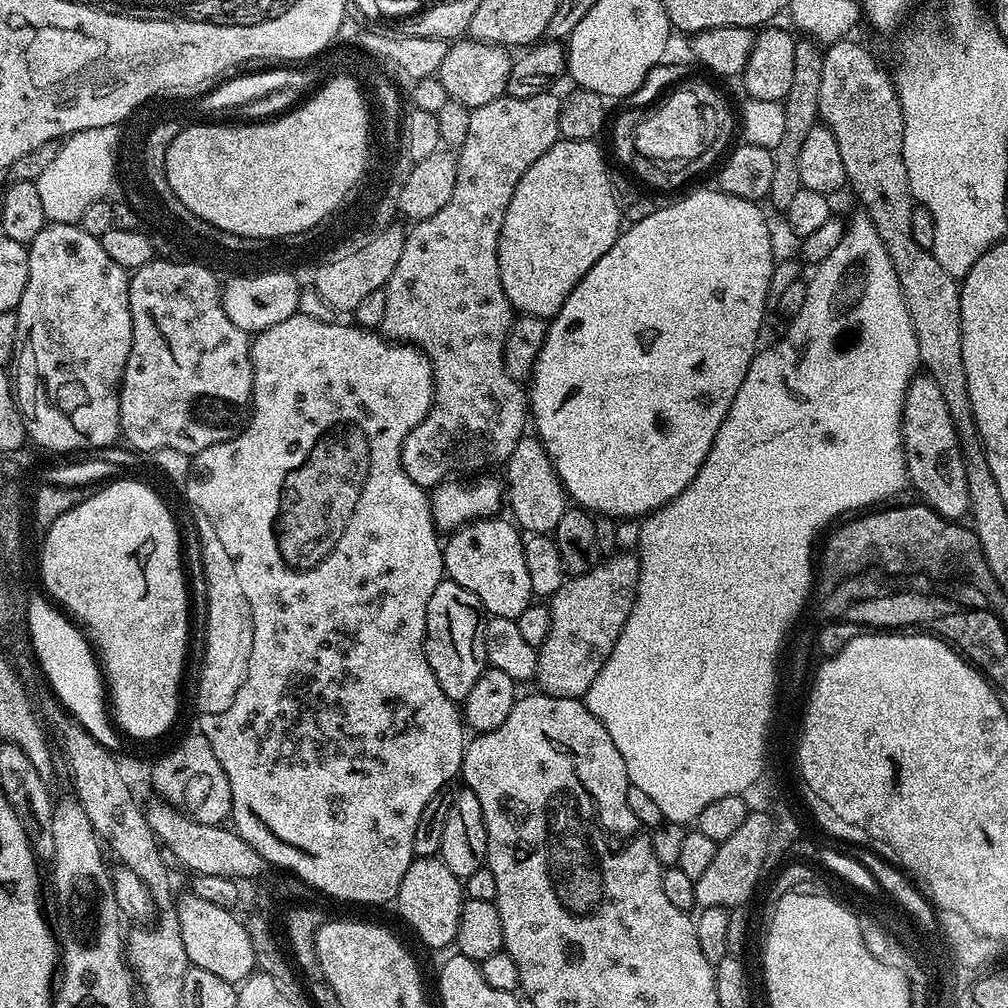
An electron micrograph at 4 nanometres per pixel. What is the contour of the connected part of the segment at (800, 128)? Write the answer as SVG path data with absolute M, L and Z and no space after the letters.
M802 38L794 46L794 79L790 81L790 94L782 101L786 114L786 130L782 133L782 142L772 152L774 158L774 182L770 182L770 201L780 214L787 213L790 201L800 189L800 175L798 174L798 157L802 154L806 134L817 127L820 107L818 94L822 82L822 66L824 56L819 45L813 39Z

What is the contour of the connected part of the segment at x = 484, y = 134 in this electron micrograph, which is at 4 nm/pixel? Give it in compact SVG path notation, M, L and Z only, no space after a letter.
M549 90L526 98L514 98L505 94L494 102L486 102L482 106L471 109L470 127L466 130L466 142L458 149L456 161L458 178L454 182L454 194L450 194L450 202L446 202L446 206L442 206L442 210L438 210L438 214L430 214L430 218L417 220L407 229L402 246L402 258L398 258L398 266L394 266L394 274L390 274L387 284L382 289L386 294L386 318L382 325L383 335L389 341L403 342L412 345L413 348L420 349L432 364L432 383L434 385L432 405L426 418L422 422L418 422L418 426L414 426L414 430L408 432L408 437L405 438L400 451L400 455L404 457L405 468L408 469L419 488L431 490L437 484L444 483L453 474L460 474L456 472L480 474L488 470L491 464L498 463L499 460L500 463L507 462L510 454L514 454L514 446L518 446L518 442L526 435L526 429L529 427L530 405L525 385L508 373L504 361L504 347L506 346L508 331L512 328L514 309L506 298L506 290L502 290L502 278L498 270L498 238L502 230L502 222L506 218L506 206L510 206L510 198L514 198L514 190L518 186L522 174L526 174L526 170L530 170L530 166L534 166L534 162L538 162L538 158L542 158L542 154L546 154L546 150L550 150L550 146L554 146L556 141L561 139L559 112L562 100L559 95L556 97L554 93L555 91Z

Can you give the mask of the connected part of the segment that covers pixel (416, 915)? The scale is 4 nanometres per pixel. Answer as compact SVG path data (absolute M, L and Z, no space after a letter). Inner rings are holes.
M421 856L413 859L406 874L402 874L394 907L400 911L401 918L416 931L422 943L432 948L444 948L455 941L458 918L465 899L461 877L449 870L443 860L434 856Z

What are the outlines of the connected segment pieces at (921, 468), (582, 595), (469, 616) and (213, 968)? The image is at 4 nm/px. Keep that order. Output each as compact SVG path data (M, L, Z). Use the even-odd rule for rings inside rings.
M917 374L908 383L900 433L904 443L904 461L908 463L908 478L911 487L916 487L924 495L923 503L942 516L967 517L970 507L964 451L960 448L950 410L946 408L946 398L942 398L942 390L938 390L938 382L934 382L931 376Z
M612 554L601 559L589 572L581 576L569 575L564 585L550 598L547 605L549 614L548 636L539 646L536 653L535 683L540 683L539 691L545 696L557 696L558 698L587 697L588 687L594 682L598 670L610 658L614 650L614 642L618 642L618 634L630 614L630 610L636 601L638 590L638 578L640 577L640 562L635 555L620 556Z
M447 578L430 594L430 602L426 606L426 634L424 635L424 653L430 662L430 670L434 670L434 678L438 678L438 686L451 700L462 702L474 690L474 682L478 682L482 665L486 661L486 642L484 641L484 620L478 598L470 594L462 586Z
M185 890L174 901L174 907L182 934L182 946L186 946L191 967L210 970L210 974L218 974L218 978L235 985L253 975L257 967L254 948L245 925L240 920L236 921L229 909L206 902L206 898L191 890Z

